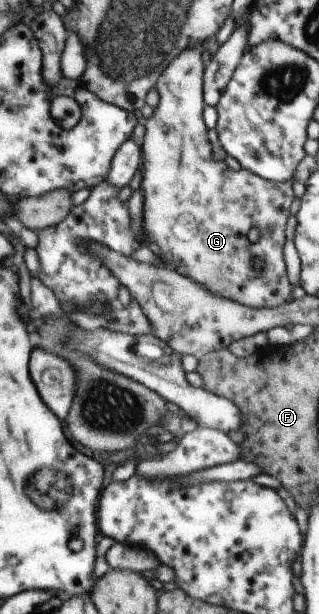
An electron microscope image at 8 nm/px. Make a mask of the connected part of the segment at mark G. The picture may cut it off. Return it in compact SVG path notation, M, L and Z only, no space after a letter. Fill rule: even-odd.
M199 47L185 49L180 52L167 66L163 73L160 74L159 80L156 82L158 92L158 104L152 110L151 116L146 120L141 120L144 125L144 135L141 140L141 181L140 189L142 196L141 218L142 234L145 238L144 243L150 246L153 254L155 254L164 264L171 269L177 270L179 274L189 277L193 282L200 284L204 289L210 293L223 297L236 303L251 307L252 309L272 309L283 305L289 294L291 294L291 286L287 282L287 274L285 274L285 264L283 264L283 256L281 256L281 248L285 242L283 236L283 226L289 214L289 204L293 202L293 194L291 194L291 182L273 182L261 178L260 175L253 174L250 170L239 169L237 172L227 168L225 161L217 161L211 158L211 145L207 140L207 128L205 128L204 120L201 120L201 108L203 108L203 100L201 100L201 76L204 76L203 62L201 62L201 55ZM255 228L258 230L258 237L255 242L249 242L247 232ZM253 259L259 259L262 262L261 268L254 269L252 265Z

